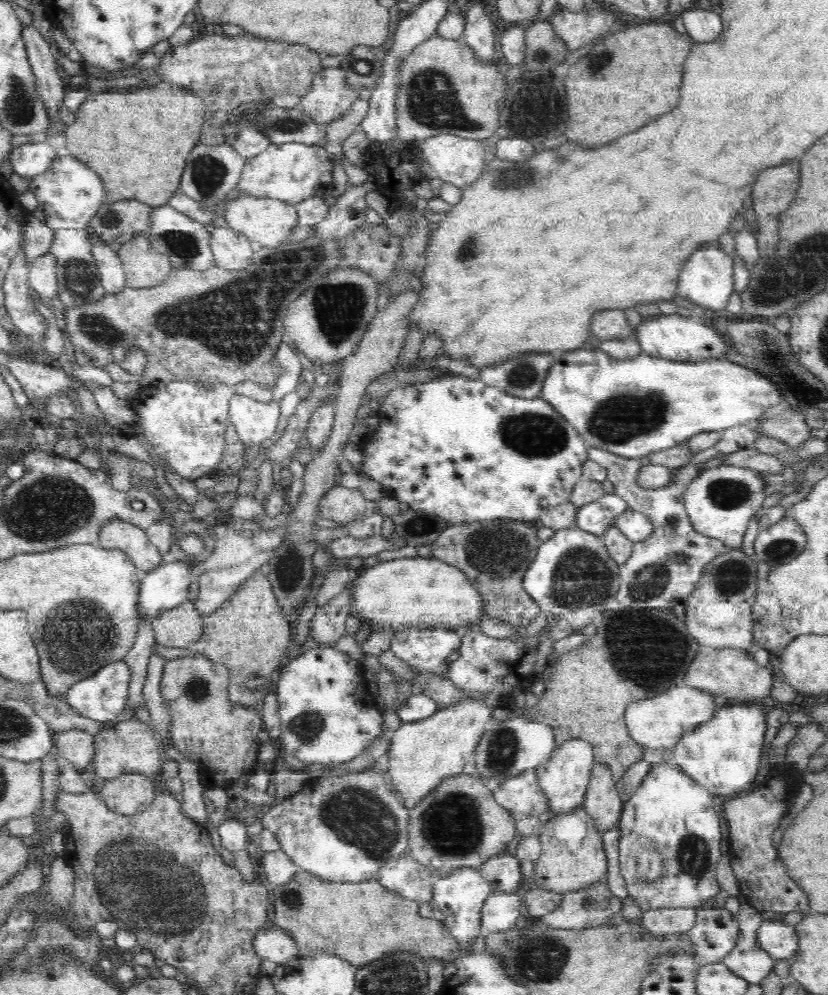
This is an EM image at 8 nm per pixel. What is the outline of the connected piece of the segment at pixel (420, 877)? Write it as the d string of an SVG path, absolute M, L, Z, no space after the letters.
M410 856L389 860L377 872L376 879L384 888L417 903L433 900L434 875Z

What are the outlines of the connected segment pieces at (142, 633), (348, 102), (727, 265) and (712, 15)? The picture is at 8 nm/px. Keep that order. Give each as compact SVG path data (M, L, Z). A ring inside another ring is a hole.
M142 618L142 622L138 625L138 634L134 646L129 650L123 661L130 668L131 681L128 688L128 704L129 709L138 709L145 706L144 686L148 671L148 664L152 656L152 646L157 643L151 621Z
M341 66L337 68L326 67L318 72L307 93L301 97L300 108L314 122L324 126L324 124L348 114L350 107L356 102L357 98L359 98L357 90L354 90L346 82L346 71Z
M717 242L706 243L698 250L691 253L686 264L680 271L676 290L677 300L690 300L694 304L706 306L710 310L720 310L726 306L726 302L735 293L733 289L734 261L726 255Z
M686 9L680 13L686 32L696 43L709 43L717 39L722 32L721 15L714 10Z

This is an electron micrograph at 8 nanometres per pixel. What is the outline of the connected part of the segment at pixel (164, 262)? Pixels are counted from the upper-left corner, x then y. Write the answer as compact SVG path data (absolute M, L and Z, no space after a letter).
M147 234L135 235L117 251L123 264L126 287L150 288L162 284L174 270L169 256L152 249Z

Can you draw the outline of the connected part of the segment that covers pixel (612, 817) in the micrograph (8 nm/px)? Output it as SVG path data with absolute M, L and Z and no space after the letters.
M595 763L592 767L582 807L601 832L618 825L623 811L623 798L619 796L608 765Z

